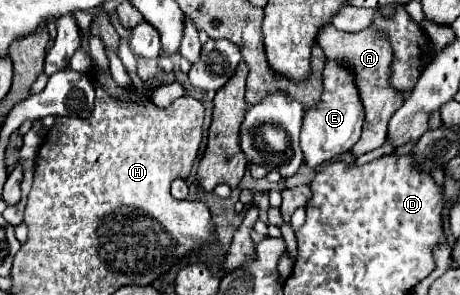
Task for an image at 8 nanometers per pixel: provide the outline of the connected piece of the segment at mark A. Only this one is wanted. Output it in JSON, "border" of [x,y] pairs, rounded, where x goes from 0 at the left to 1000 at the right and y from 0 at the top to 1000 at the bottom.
{"border":[[[709,85],[696,112],[691,112],[691,153],[700,159],[704,186],[739,220],[748,220],[752,234],[761,234],[761,247],[770,254],[770,281],[783,322],[783,342],[791,356],[791,431],[787,431],[787,464],[783,478],[770,492],[770,505],[761,505],[765,532],[783,532],[800,512],[822,505],[835,478],[839,478],[839,431],[848,397],[857,390],[857,376],[865,369],[865,356],[874,356],[878,329],[870,329],[848,288],[843,288],[843,254],[848,254],[848,214],[852,214],[852,166],[839,139],[830,139],[830,125],[813,119],[813,105],[783,105],[783,112],[743,112],[735,105],[726,85]]]}

